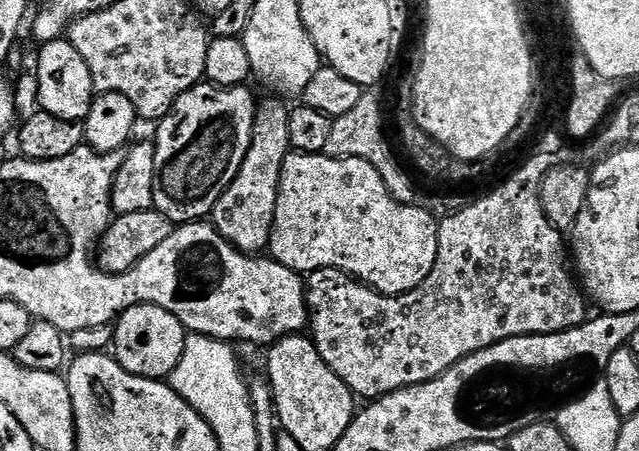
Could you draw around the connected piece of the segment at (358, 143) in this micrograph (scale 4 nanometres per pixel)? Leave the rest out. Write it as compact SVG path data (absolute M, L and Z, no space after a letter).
M374 91L363 92L360 103L356 103L356 107L348 111L348 115L333 118L332 131L328 135L324 153L327 157L355 157L372 163L372 167L380 171L384 187L388 187L394 198L405 205L415 204L414 181L402 170L401 163L394 158L394 153L390 150L390 141L382 130L382 105Z

